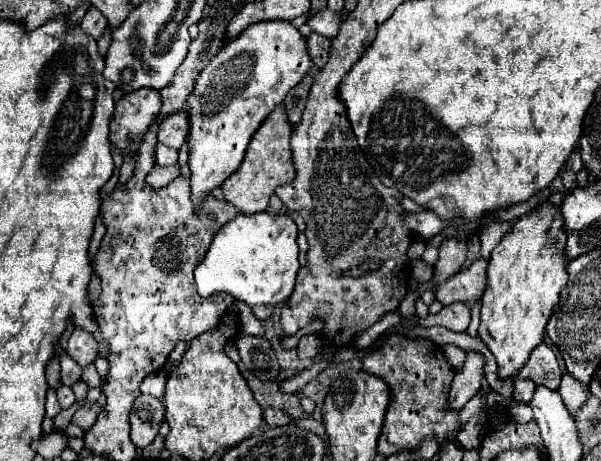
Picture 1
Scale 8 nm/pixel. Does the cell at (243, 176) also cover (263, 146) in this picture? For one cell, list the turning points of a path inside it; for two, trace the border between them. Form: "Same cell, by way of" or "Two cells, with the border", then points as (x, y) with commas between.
Same cell, by way of (257, 165)

